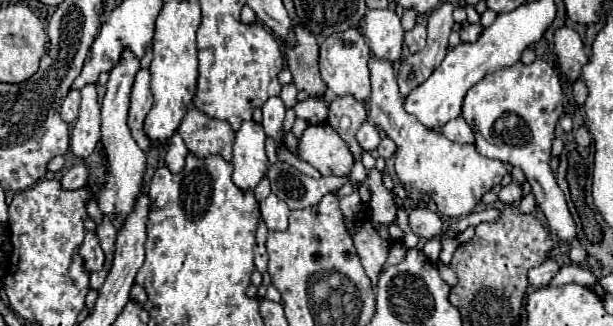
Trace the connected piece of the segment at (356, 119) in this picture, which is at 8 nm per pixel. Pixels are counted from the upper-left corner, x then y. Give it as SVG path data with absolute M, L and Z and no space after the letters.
M352 95L332 97L328 107L328 123L348 143L354 159L360 159L360 153L362 153L356 141L356 131L364 121L366 121L366 109L362 101L354 99Z

